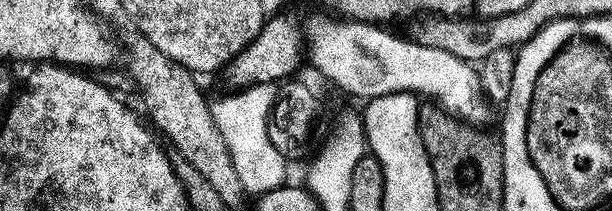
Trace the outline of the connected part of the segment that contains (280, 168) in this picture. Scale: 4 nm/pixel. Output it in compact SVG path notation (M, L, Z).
M270 83L249 85L239 91L228 91L225 97L211 102L214 123L218 123L218 131L222 131L222 139L226 139L226 147L230 147L230 159L234 159L234 171L238 171L238 179L242 179L245 194L259 195L266 191L274 191L285 184L288 173L286 158L270 143L268 134L268 116L272 114L272 104L276 98L277 86Z

